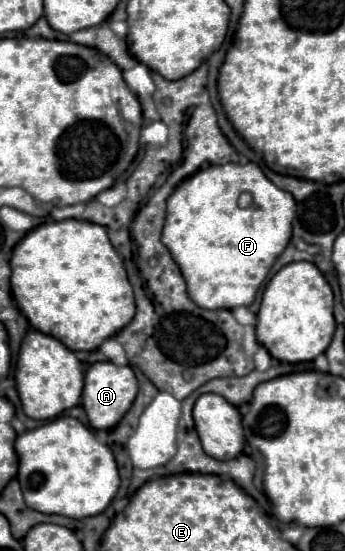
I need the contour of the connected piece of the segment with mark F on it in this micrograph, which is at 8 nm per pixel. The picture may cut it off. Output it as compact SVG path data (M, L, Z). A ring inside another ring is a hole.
M226 163L209 165L198 170L192 177L184 179L168 199L168 213L162 231L162 243L172 253L178 263L190 299L202 309L234 309L240 305L250 305L256 291L264 283L272 263L286 249L292 237L292 221L296 215L296 201L288 191L278 189L256 163ZM248 191L254 203L246 209L238 207L238 197Z

